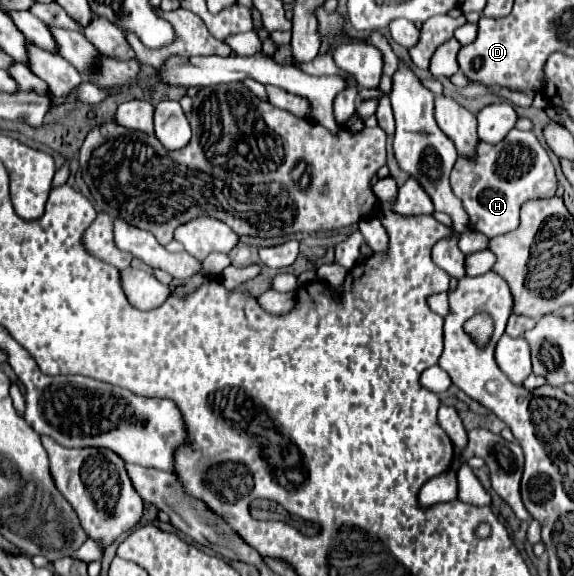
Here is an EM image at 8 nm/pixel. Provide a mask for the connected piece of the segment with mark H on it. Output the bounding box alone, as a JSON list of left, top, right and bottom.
[451,129,557,239]

